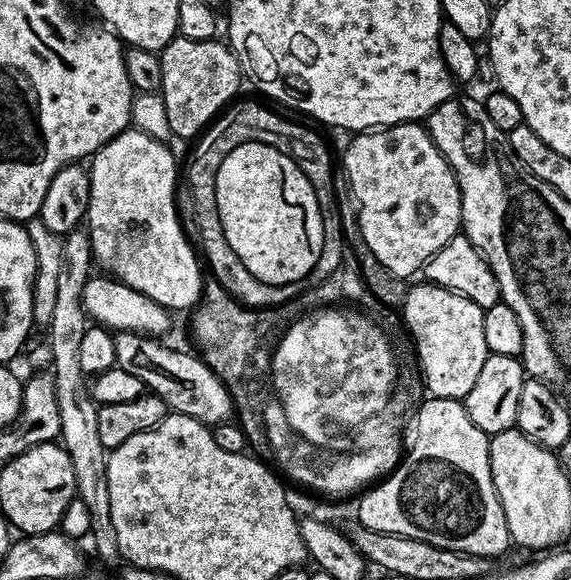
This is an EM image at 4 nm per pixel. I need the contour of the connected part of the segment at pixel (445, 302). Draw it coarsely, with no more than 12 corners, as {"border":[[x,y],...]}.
{"border":[[433,283],[402,318],[429,396],[463,401],[490,354],[485,308]]}

